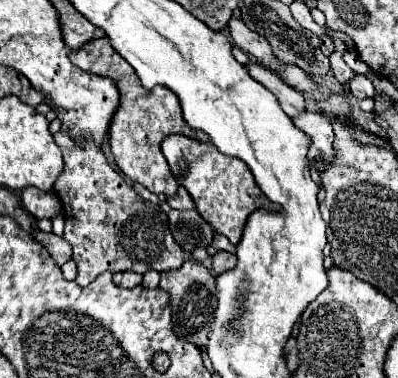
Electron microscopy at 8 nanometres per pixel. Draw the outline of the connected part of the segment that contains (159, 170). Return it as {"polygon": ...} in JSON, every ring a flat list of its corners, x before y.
{"polygon":[[113,50,113,58,109,58,107,62,93,62,91,72,99,74,99,76,107,76,111,78,121,94,121,104,113,116,111,128,109,128,109,144,111,144,111,152,115,156,117,166,121,168,121,172,137,184,143,184,149,192,155,194,165,194,167,198,177,194,179,184,175,182,169,164,161,152,161,142,165,136,169,134,183,134,183,136,193,136,195,140,201,142,209,142,205,132,197,132,193,128,187,126,183,114,181,114,181,106,179,100,175,98,175,94,171,90,167,90,165,86,155,86,153,90,143,90,143,84,139,82,139,78,135,78,135,70,131,70,131,66,127,66,127,62,123,62,123,58,119,58,119,54,115,54]]}

